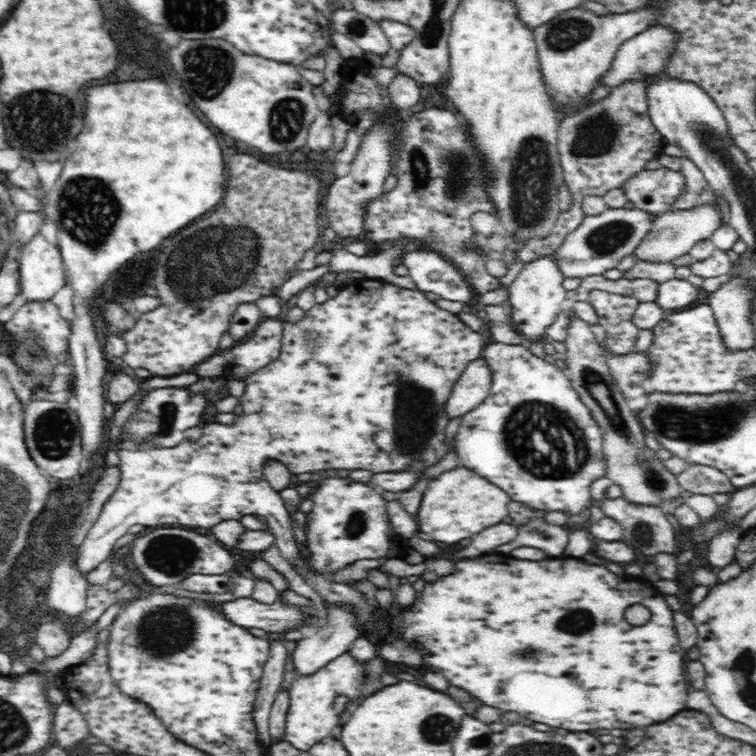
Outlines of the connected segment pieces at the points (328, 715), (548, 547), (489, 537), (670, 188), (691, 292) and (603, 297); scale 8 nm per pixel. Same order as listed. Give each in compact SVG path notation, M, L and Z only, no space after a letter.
M344 653L332 662L326 663L316 672L296 678L289 688L290 704L285 719L285 738L294 748L308 751L314 744L324 738L330 738L336 728L340 728L340 717L344 712L353 713L358 704L368 696L373 696L382 688L384 676L395 668L389 660L380 658L379 654L372 660L360 660L360 656Z
M534 520L528 526L524 526L518 534L518 538L512 542L518 546L536 546L546 550L548 556L560 556L568 544L568 532L560 526L546 524L544 520Z
M498 524L498 526L486 528L484 532L476 534L472 538L470 546L466 546L466 548L450 554L450 556L456 556L456 558L474 558L474 556L486 554L486 552L494 550L496 546L512 542L516 538L516 532L518 532L518 528L512 526L512 524Z
M666 167L656 170L646 170L634 174L621 185L627 200L632 202L633 206L646 212L653 213L654 217L672 211L672 204L676 202L676 198L684 192L684 175L681 171L675 171Z
M668 280L662 283L658 288L658 298L656 304L668 313L674 312L677 308L690 306L696 301L705 297L701 288L695 288L688 280Z
M592 289L588 303L597 314L597 322L605 330L606 348L615 355L635 352L635 340L639 327L634 323L639 298L607 290Z

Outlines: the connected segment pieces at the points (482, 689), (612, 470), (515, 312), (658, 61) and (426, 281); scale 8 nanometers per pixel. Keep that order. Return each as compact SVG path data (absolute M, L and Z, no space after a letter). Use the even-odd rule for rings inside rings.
M484 556L474 558L474 560L460 560L454 566L454 572L448 576L438 578L432 584L425 584L424 594L418 599L418 604L410 605L410 610L402 612L398 618L390 618L392 628L396 632L406 634L408 638L414 638L422 644L422 655L424 662L434 666L438 672L442 672L452 686L464 688L472 696L480 698L486 706L494 706L499 710L514 710L524 718L530 718L534 722L542 722L554 728L566 728L570 732L586 732L586 730L598 730L598 728L640 728L640 726L650 726L654 722L662 722L672 718L678 710L686 708L688 700L688 684L684 678L684 650L680 648L680 640L674 630L674 620L672 620L672 610L664 602L662 594L658 594L654 588L636 582L636 580L626 580L626 576L616 576L604 566L596 564L586 564L576 558L566 558L564 564L560 558L556 560L516 560L510 556ZM632 604L644 604L650 608L652 618L644 626L628 626L624 618L624 610Z
M568 311L571 324L564 344L568 363L567 373L572 388L580 395L584 406L590 409L592 419L602 429L602 453L606 461L606 477L618 484L623 492L623 498L633 504L660 507L664 502L670 502L687 494L684 487L677 483L673 474L664 464L665 460L656 457L656 450L646 446L646 432L636 412L628 407L621 388L611 375L608 364L604 361L603 348L590 329L591 324L578 318Z
M554 255L546 256L524 266L518 278L508 286L509 301L511 306L511 327L520 334L521 344L528 346L527 342L544 342L547 340L545 329L556 318L560 304L567 299L564 289L564 277L559 262Z
M652 25L646 30L640 32L632 39L628 39L616 51L615 59L612 66L605 72L604 76L600 78L597 84L604 86L618 87L619 84L628 81L644 80L645 76L651 76L654 73L660 73L665 70L667 63L667 56L673 49L673 42L678 40L678 33L672 31L670 27L664 25Z
M406 252L400 259L408 268L409 276L418 291L431 292L444 300L462 303L472 298L472 292L462 280L460 271L436 252Z

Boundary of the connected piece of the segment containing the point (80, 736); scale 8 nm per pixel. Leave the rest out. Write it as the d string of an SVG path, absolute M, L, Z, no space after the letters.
M68 698L60 706L54 707L53 731L53 736L56 738L58 745L68 749L68 751L71 751L74 745L90 736L86 719Z

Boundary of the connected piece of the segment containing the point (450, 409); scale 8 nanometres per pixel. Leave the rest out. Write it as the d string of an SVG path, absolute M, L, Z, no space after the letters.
M482 357L470 362L452 389L444 406L448 420L464 416L490 394L492 378Z

